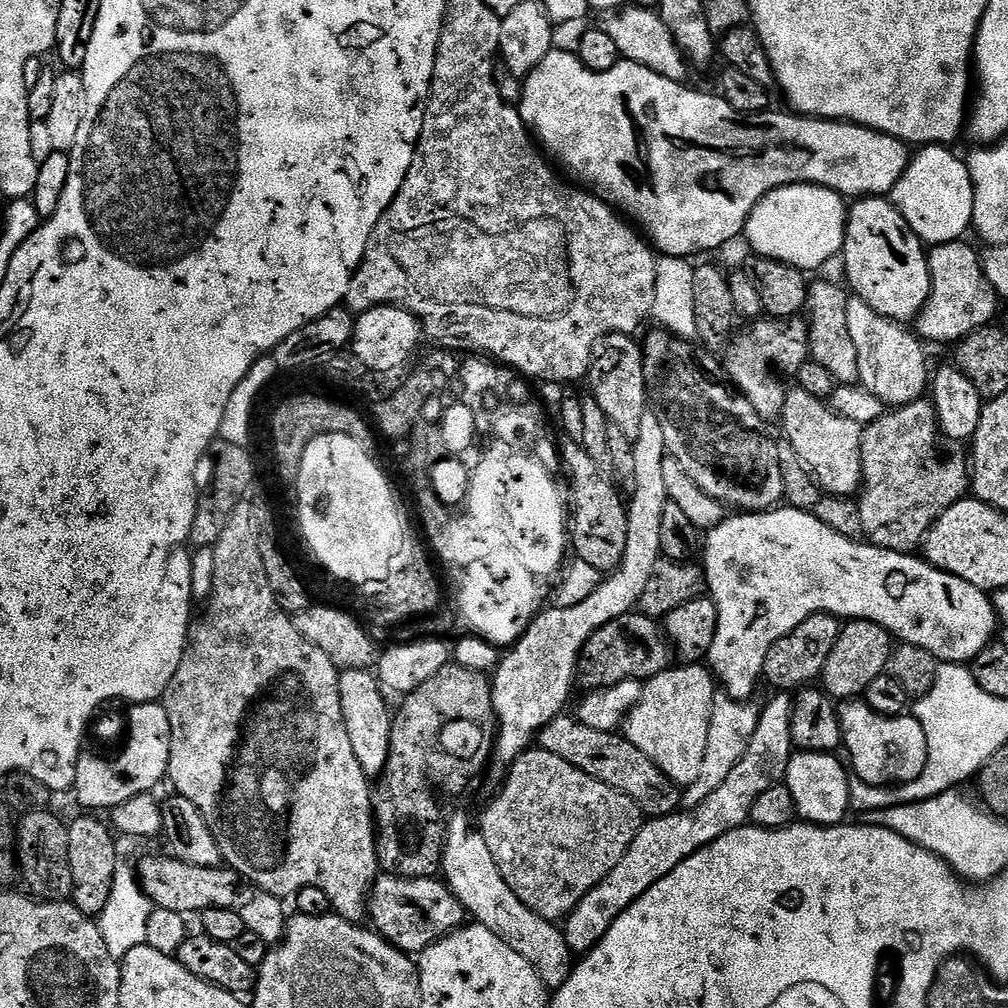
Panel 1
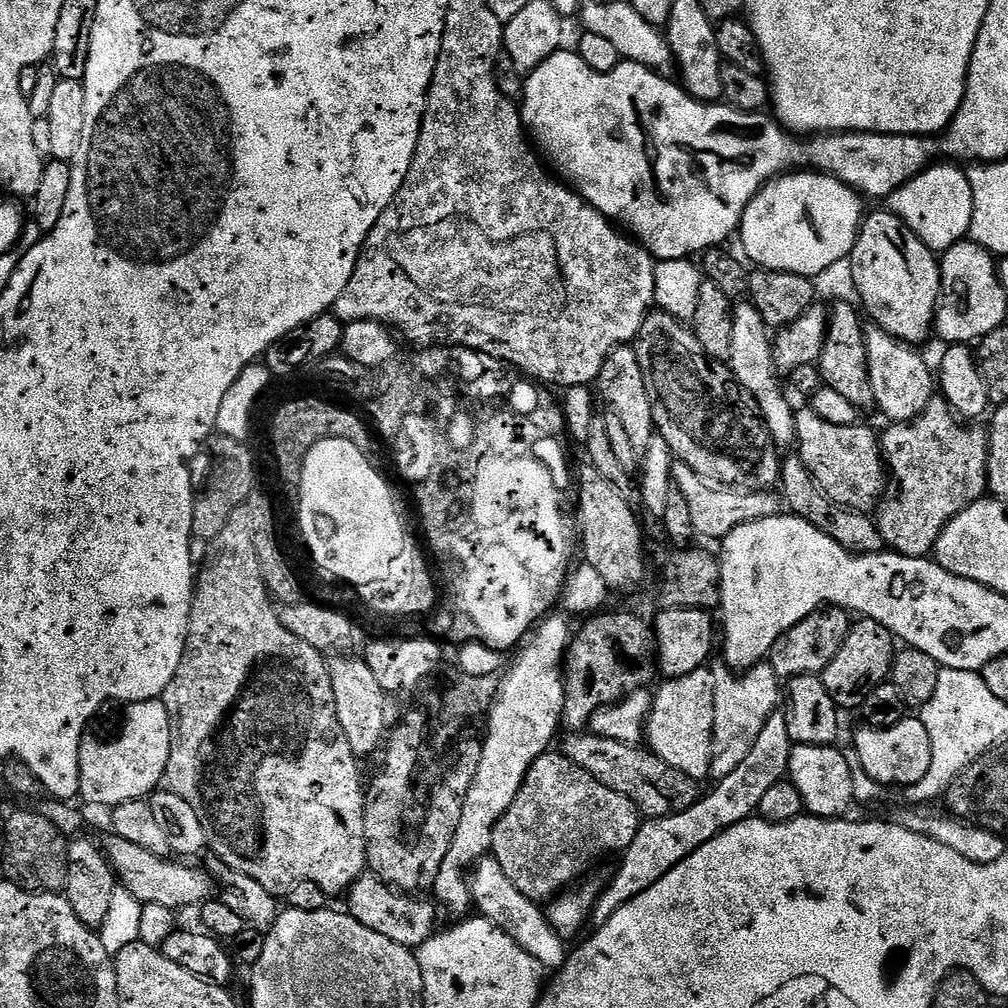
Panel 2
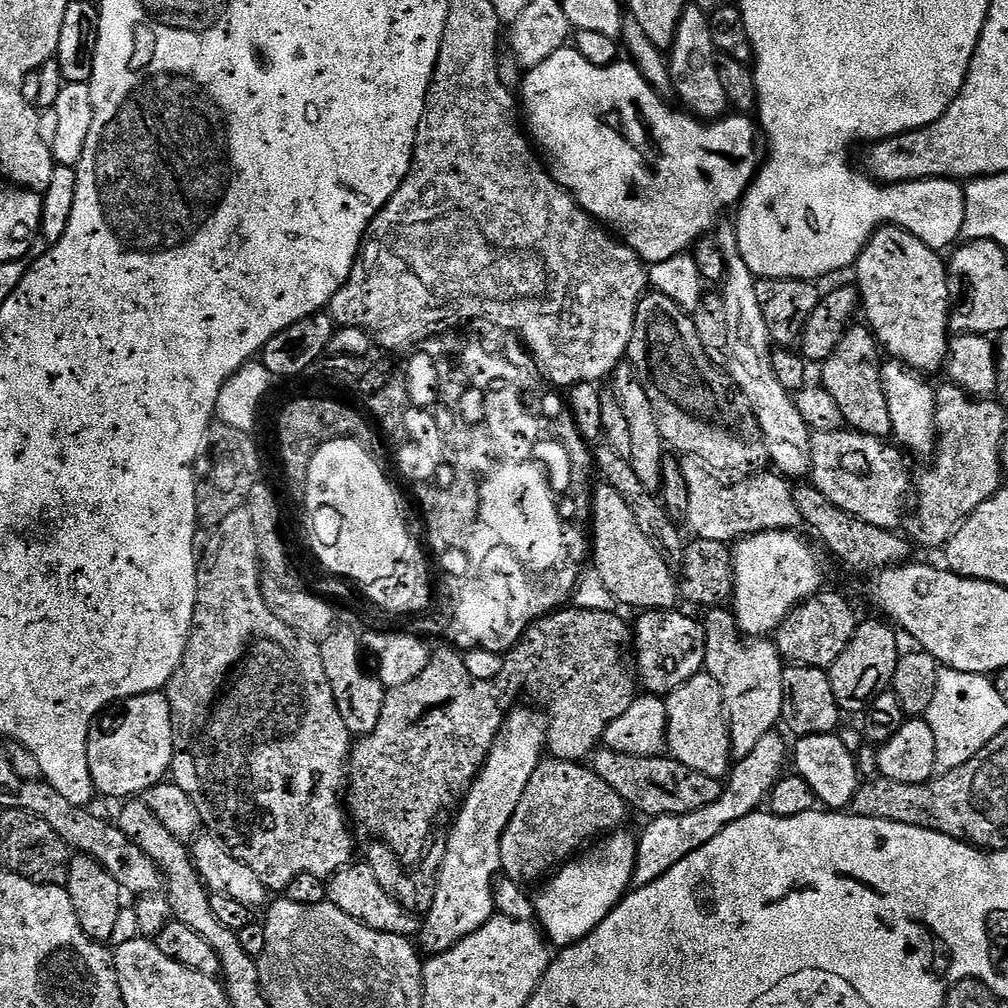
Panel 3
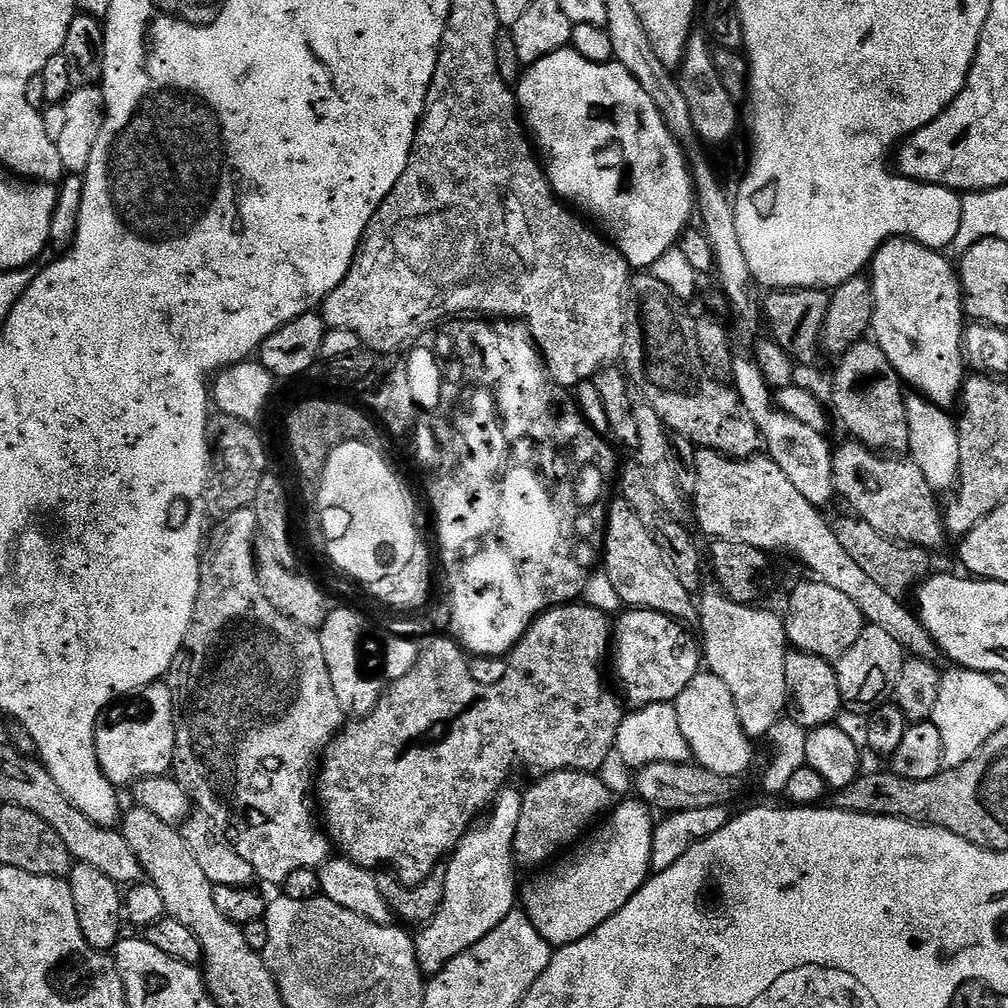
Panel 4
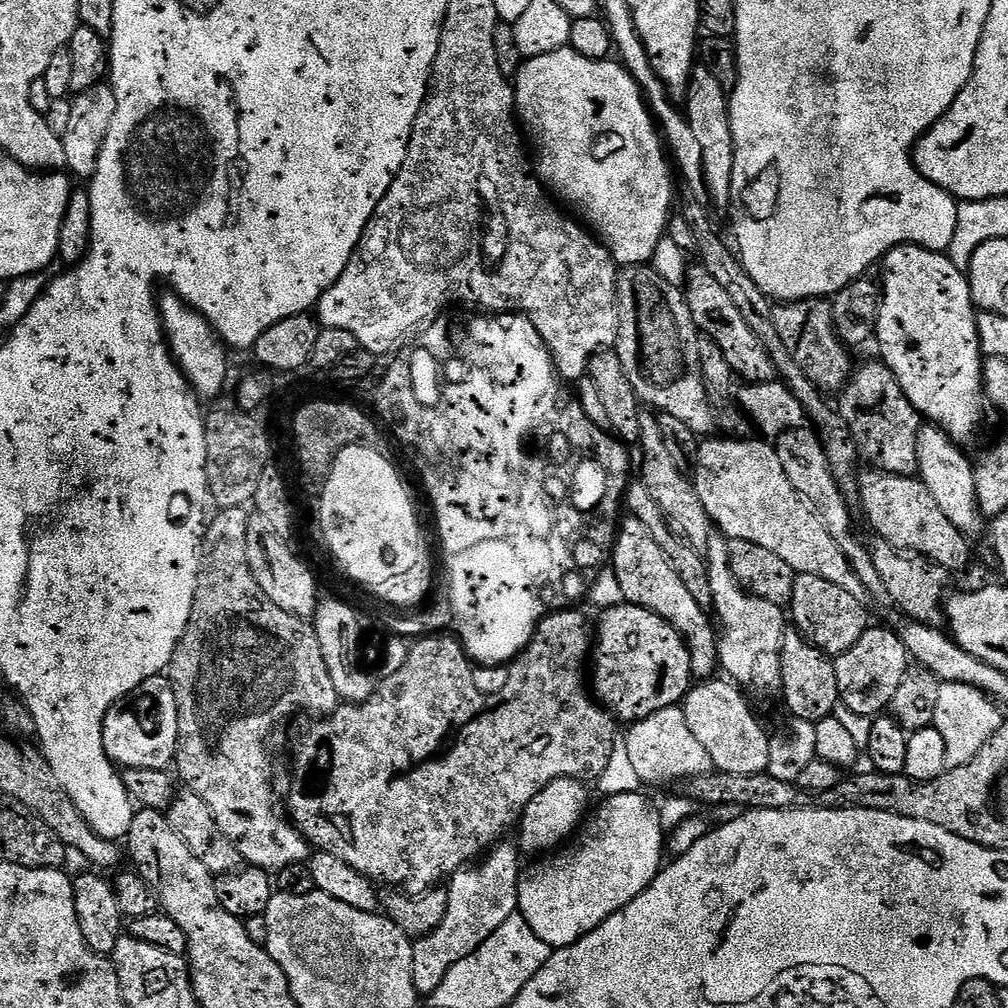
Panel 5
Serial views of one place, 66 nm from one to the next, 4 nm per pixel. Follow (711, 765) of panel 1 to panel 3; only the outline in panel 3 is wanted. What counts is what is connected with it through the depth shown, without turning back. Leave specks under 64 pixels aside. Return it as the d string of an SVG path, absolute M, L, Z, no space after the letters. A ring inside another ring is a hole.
M723 607L713 608L707 613L708 617L703 617L702 623L704 625L704 633L706 634L706 658L704 659L703 671L708 675L713 676L718 682L718 686L722 690L724 695L724 711L726 713L726 719L728 721L728 737L732 740L732 750L736 760L746 758L750 754L750 750L754 750L754 746L759 740L770 734L781 723L784 715L784 670L786 667L786 661L783 656L780 655L780 651L776 648L775 643L768 638L742 638L739 625L736 624L735 615L731 611L725 610Z

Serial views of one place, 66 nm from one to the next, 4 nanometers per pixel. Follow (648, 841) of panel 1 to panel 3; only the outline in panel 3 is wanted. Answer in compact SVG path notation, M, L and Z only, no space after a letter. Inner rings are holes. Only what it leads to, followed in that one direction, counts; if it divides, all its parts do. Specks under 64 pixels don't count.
M774 730L770 734L765 734L746 758L735 761L734 767L726 777L724 793L718 798L718 802L710 802L710 806L702 806L702 810L694 810L694 814L658 816L649 819L645 823L648 825L645 826L644 833L639 833L636 842L633 885L641 888L662 878L662 874L678 866L682 858L706 846L710 838L718 838L718 834L722 834L726 826L738 822L738 818L746 818L751 812L757 811L767 801L768 793L772 791L776 781L785 771L784 759L787 761L789 756L790 744L779 736L779 731Z

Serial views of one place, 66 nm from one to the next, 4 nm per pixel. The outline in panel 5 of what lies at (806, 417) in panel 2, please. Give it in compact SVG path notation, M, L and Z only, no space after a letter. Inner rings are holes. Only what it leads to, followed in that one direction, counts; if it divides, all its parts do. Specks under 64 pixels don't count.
M879 470L861 471L858 504L864 507L864 516L875 535L893 547L908 554L915 554L944 567L951 574L958 574L972 560L969 537L942 514L930 490L916 476L899 476Z

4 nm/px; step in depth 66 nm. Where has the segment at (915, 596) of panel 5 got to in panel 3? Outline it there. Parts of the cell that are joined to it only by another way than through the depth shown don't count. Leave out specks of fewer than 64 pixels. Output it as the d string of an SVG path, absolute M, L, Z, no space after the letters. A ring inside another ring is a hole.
M805 484L800 488L793 489L795 506L798 508L801 521L816 532L817 536L824 542L825 546L848 567L860 572L881 572L887 567L899 566L911 559L913 545L909 539L902 539L895 531L880 528L864 523L845 511L834 507L825 496Z

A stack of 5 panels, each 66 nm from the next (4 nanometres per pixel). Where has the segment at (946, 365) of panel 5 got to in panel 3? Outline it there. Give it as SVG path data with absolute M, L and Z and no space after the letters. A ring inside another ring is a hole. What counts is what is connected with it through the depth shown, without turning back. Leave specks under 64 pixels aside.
M885 226L868 239L854 265L854 284L859 291L862 312L868 315L867 327L872 329L876 343L888 352L893 361L906 364L914 372L929 374L945 367L950 343L950 297L948 269L940 261L941 253L926 246L902 226Z

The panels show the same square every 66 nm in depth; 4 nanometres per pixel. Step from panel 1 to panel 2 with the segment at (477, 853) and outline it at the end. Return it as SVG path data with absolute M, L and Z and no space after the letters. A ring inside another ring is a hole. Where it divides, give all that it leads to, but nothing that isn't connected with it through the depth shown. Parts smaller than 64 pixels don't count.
M493 858L476 861L470 872L472 903L479 915L494 922L504 932L508 932L546 970L558 970L566 959L565 941L553 930L545 909L518 890L510 878L503 873L502 866Z

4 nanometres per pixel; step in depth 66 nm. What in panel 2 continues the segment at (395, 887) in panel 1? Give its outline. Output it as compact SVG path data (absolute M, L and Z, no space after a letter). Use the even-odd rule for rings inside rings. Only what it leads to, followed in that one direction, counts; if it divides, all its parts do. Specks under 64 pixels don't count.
M365 874L358 877L355 884L348 889L346 899L348 899L346 905L348 915L362 922L362 926L374 930L374 934L390 938L390 942L398 942L415 950L421 948L431 936L437 935L435 903L432 905L430 901L424 900L428 898L417 898L406 892L397 892L377 876Z

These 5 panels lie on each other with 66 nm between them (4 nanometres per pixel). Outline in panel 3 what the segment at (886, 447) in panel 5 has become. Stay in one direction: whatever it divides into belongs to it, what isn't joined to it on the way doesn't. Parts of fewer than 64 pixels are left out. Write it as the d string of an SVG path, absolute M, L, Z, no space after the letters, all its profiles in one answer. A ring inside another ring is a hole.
M867 326L855 328L849 327L837 348L830 354L828 360L822 364L824 369L824 380L822 386L838 402L838 410L842 410L842 418L845 425L853 432L861 432L867 436L876 436L879 438L888 438L892 436L892 423L890 422L890 406L886 406L886 394L884 393L884 379L880 373L881 361L876 361L882 356L882 349L876 343L876 337L872 334L872 329Z

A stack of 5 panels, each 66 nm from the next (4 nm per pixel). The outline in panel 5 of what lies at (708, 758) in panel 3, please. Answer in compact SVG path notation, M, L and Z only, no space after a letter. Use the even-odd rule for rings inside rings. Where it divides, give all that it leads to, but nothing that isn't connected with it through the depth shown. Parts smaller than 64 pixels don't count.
M720 679L705 680L689 688L688 695L682 701L686 726L690 726L694 738L698 738L706 754L710 754L715 771L726 774L767 772L769 733L764 733L763 726L756 721L755 714L744 698L745 693L731 679Z

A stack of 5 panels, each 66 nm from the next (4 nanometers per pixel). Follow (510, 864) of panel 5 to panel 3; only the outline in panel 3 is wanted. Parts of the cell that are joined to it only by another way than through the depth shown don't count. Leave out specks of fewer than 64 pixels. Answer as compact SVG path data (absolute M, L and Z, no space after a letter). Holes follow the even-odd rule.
M528 708L516 711L507 715L504 727L470 791L461 801L459 814L446 837L446 854L438 874L434 906L423 917L418 933L419 947L428 956L442 955L497 915L496 885L502 872L500 850L503 832L514 817L531 775L538 770L548 743L549 723L545 717L543 720Z

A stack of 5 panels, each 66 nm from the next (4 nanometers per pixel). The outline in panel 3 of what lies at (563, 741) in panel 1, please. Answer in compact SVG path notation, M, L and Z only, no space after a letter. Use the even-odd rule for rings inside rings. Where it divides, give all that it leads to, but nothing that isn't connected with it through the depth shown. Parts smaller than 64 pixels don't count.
M601 747L592 753L590 767L621 796L629 809L638 811L644 818L658 816L681 816L694 814L694 810L702 810L702 806L710 806L710 802L718 802L724 793L724 784L720 780L710 778L706 774L698 774L690 770L690 766L682 766L682 762L659 756L627 756L609 748Z

